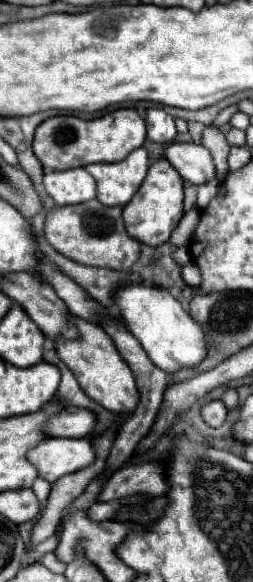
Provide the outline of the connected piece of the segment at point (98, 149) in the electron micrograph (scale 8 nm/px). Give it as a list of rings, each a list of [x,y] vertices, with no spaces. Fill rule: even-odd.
[[[119,108],[93,120],[83,120],[77,116],[53,116],[37,126],[33,152],[45,170],[71,170],[93,162],[119,162],[135,148],[141,148],[145,138],[145,120],[135,108]]]

